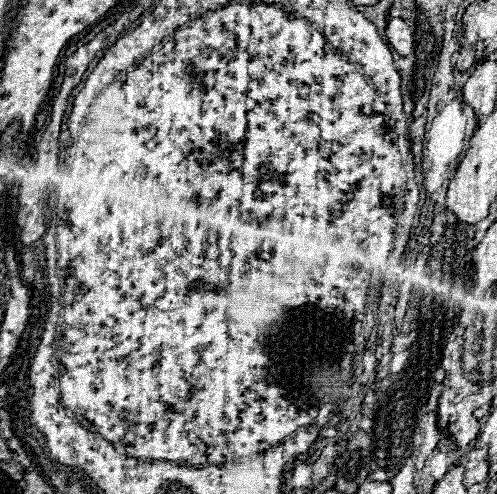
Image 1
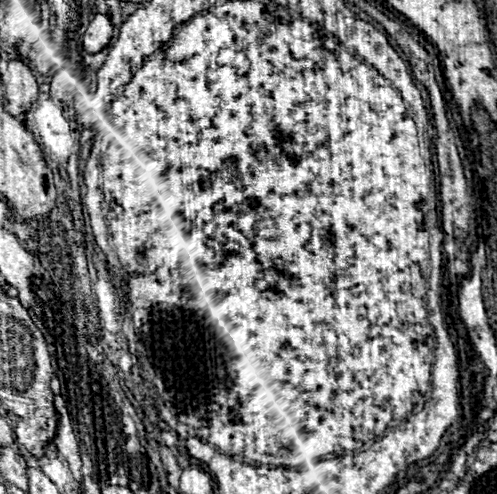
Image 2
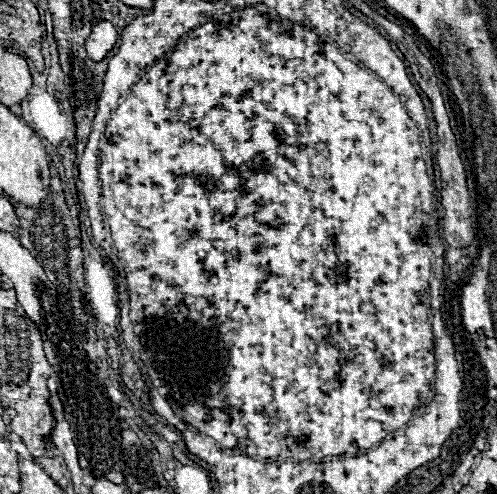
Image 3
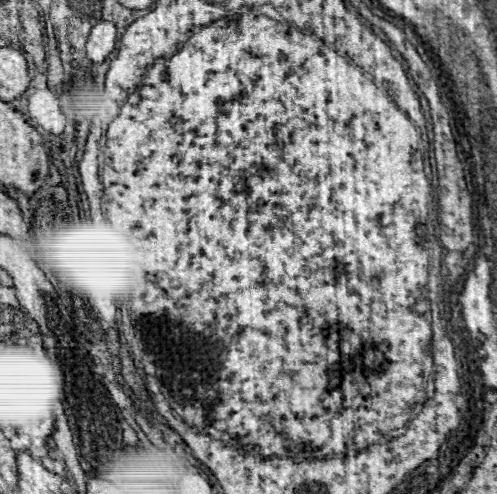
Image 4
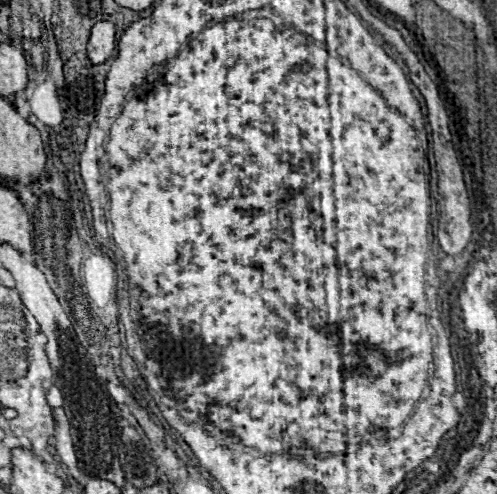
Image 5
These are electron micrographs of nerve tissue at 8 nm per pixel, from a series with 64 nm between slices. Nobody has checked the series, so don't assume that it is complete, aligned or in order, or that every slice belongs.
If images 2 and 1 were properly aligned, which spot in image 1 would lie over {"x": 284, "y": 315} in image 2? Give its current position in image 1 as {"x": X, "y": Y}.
{"x": 205, "y": 319}

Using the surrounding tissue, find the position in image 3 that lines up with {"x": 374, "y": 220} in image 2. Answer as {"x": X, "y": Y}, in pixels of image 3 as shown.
{"x": 377, "y": 225}

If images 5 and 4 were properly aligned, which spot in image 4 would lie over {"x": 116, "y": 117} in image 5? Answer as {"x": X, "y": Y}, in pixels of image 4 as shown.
{"x": 116, "y": 117}

